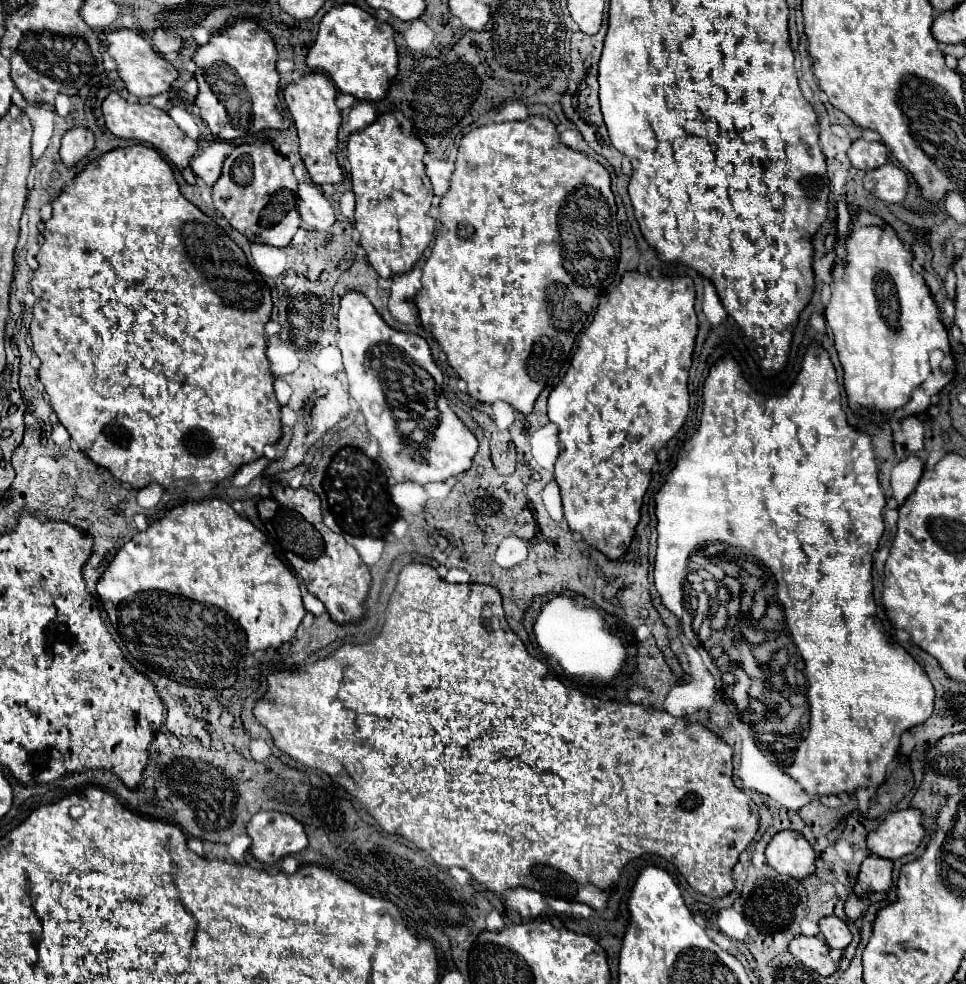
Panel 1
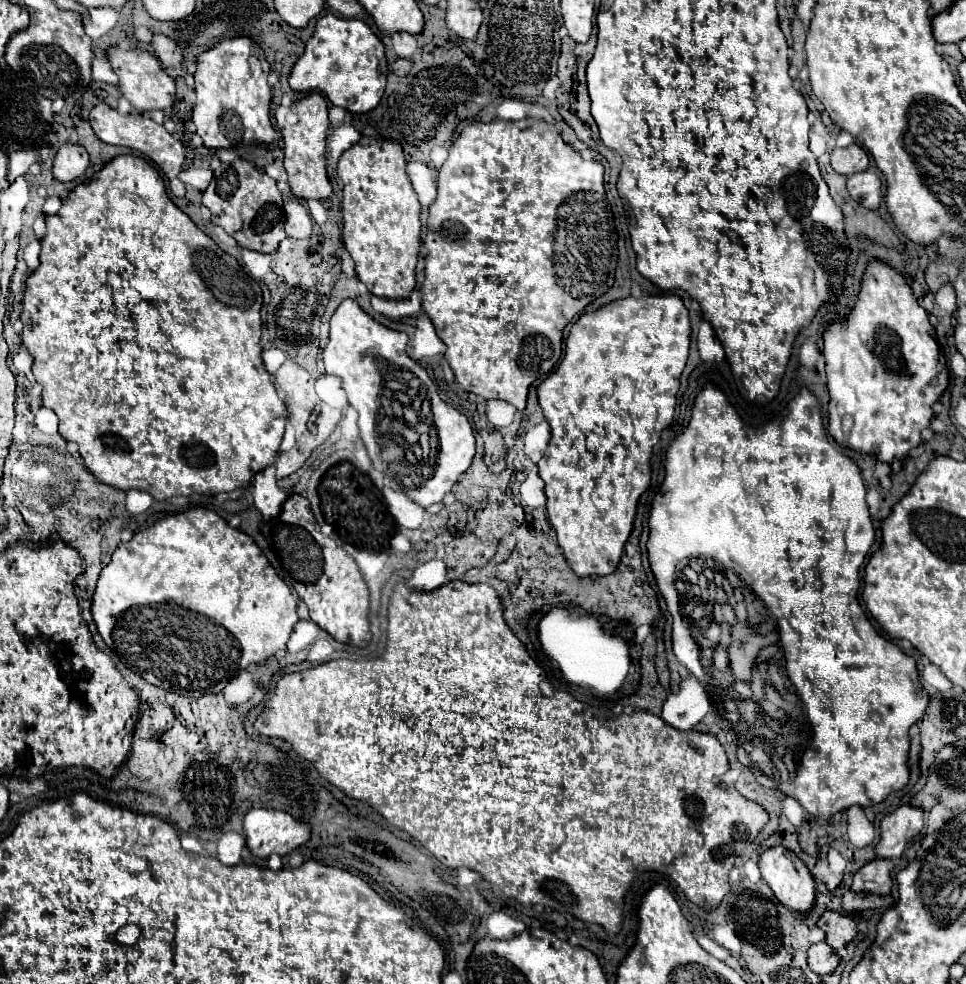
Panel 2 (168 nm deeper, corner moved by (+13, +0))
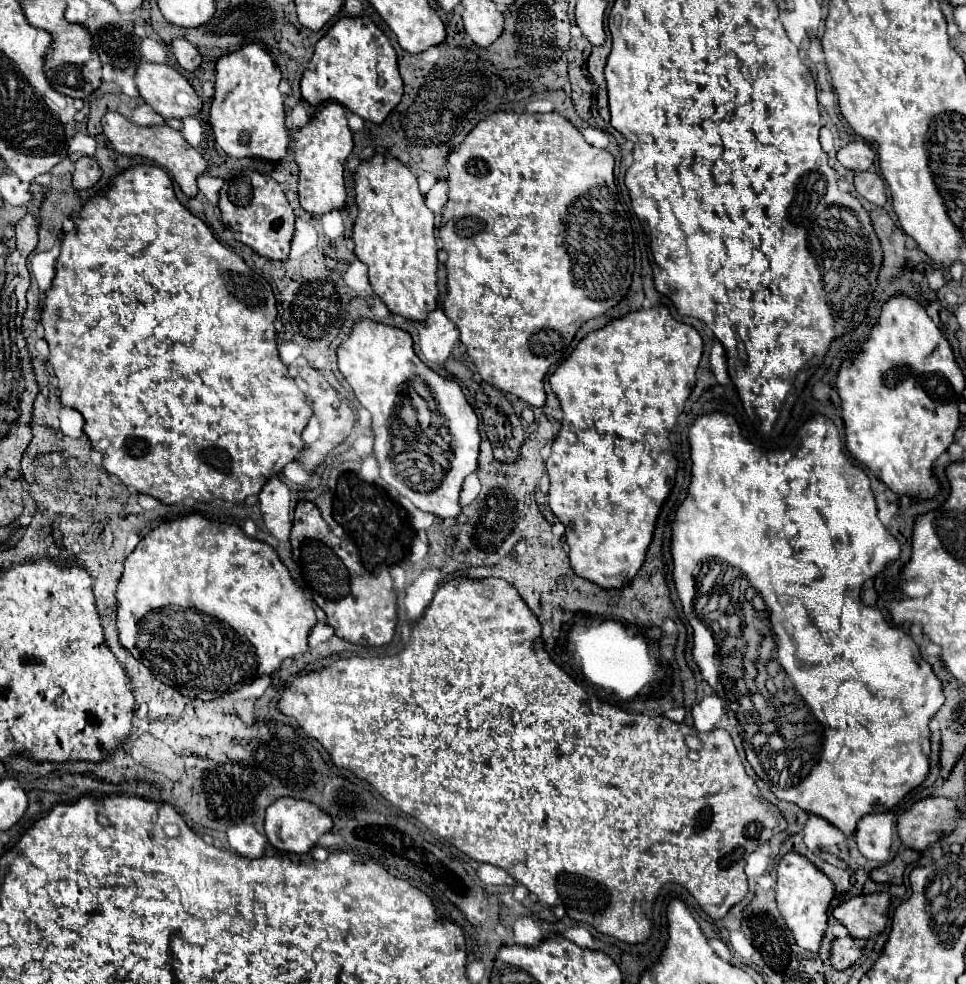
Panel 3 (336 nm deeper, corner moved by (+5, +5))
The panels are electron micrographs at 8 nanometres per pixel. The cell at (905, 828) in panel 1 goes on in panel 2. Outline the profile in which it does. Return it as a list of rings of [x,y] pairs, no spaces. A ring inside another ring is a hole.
[[[911,805],[899,807],[897,811],[883,817],[879,825],[881,839],[875,845],[875,855],[887,859],[901,857],[907,841],[913,839],[921,829],[923,829],[923,811]]]

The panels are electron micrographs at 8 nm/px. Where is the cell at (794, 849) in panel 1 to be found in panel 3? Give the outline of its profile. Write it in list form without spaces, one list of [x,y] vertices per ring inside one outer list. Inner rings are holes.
[[[789,852],[783,856],[783,860],[777,866],[777,906],[779,912],[795,936],[795,942],[799,948],[817,954],[821,940],[827,930],[827,910],[829,902],[833,898],[833,882],[819,870],[815,868],[805,856]]]

